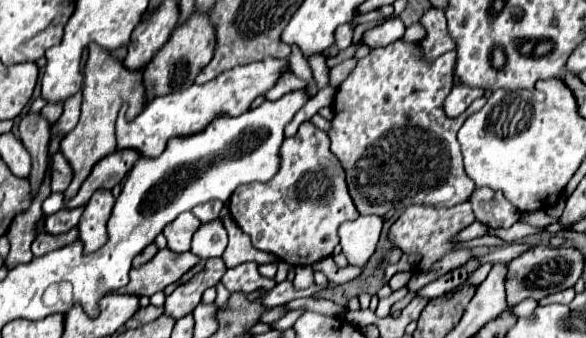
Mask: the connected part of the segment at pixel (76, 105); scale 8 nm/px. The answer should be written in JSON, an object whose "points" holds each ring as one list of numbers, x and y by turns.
{"points":[[81,92,73,94,69,102,65,102,63,114,57,124,51,126,51,132,71,132,79,122,79,108,81,108]]}

